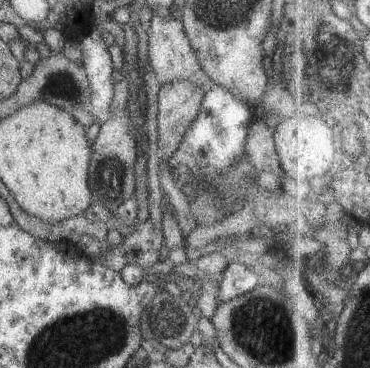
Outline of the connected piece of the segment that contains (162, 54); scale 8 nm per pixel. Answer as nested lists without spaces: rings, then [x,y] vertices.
[[[151,16],[149,26],[144,31],[148,42],[147,58],[159,85],[173,82],[173,80],[189,80],[193,86],[201,88],[205,93],[212,88],[211,80],[205,76],[195,52],[191,50],[191,44],[183,31],[181,21],[171,16]]]

